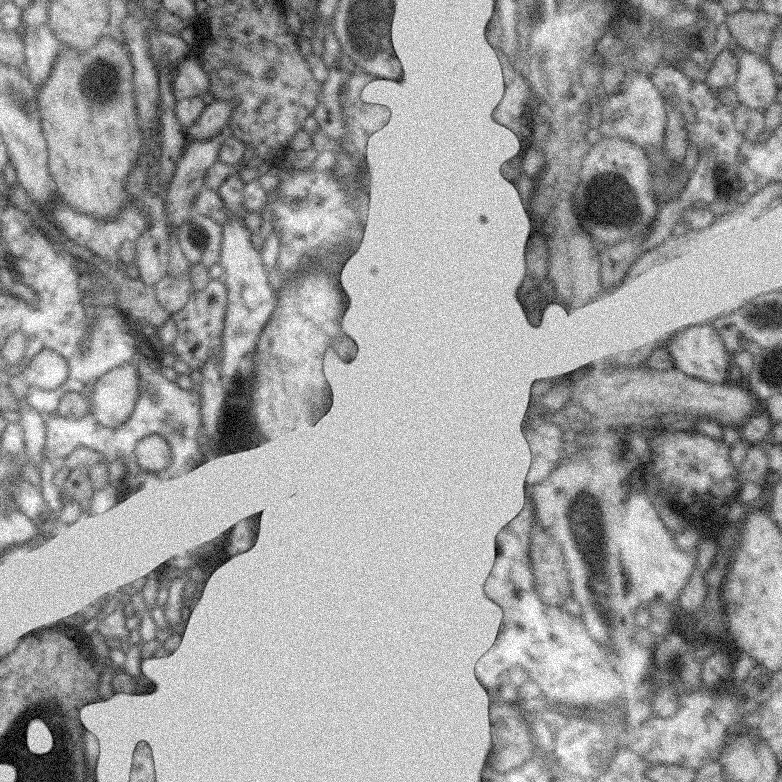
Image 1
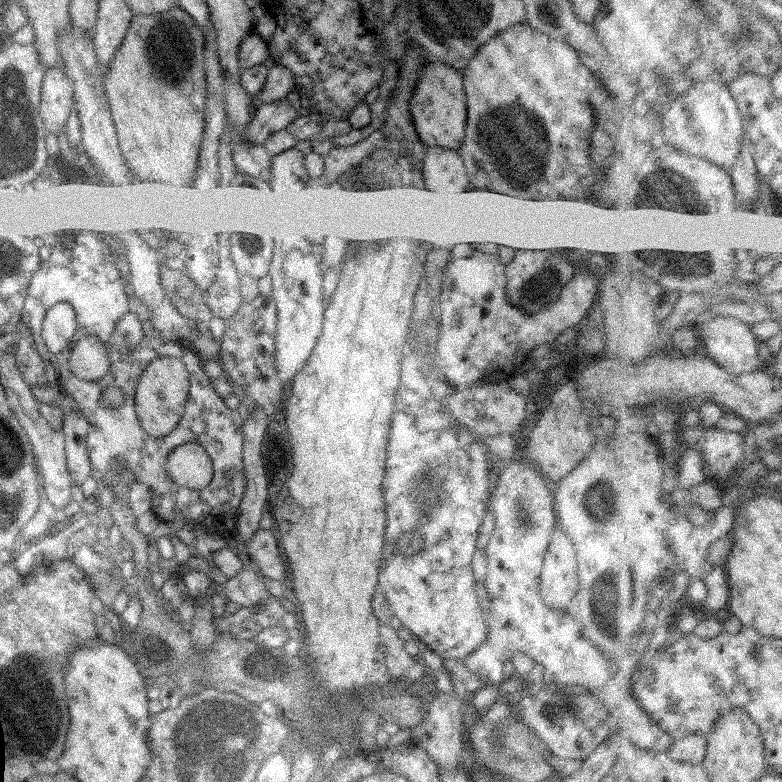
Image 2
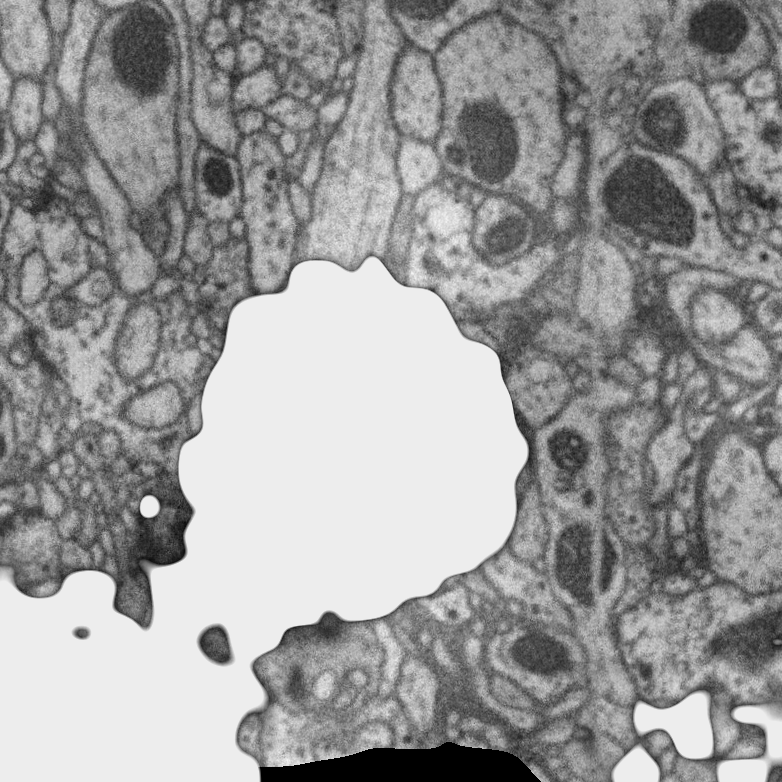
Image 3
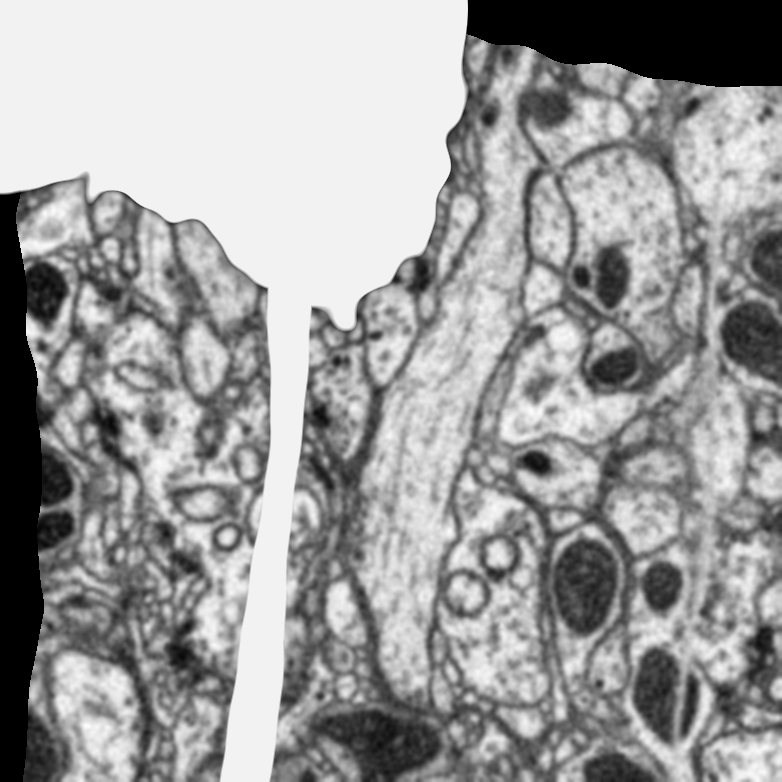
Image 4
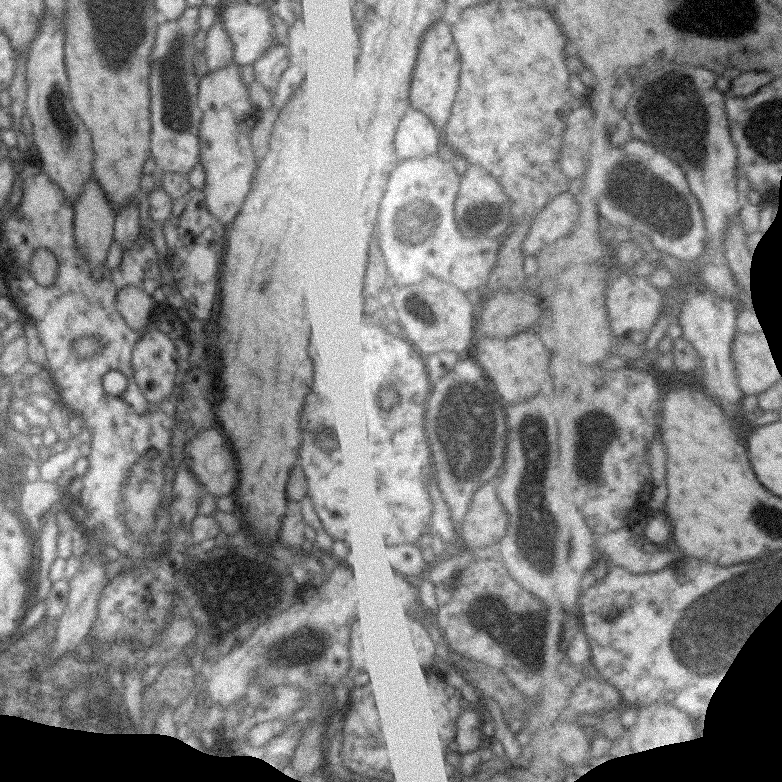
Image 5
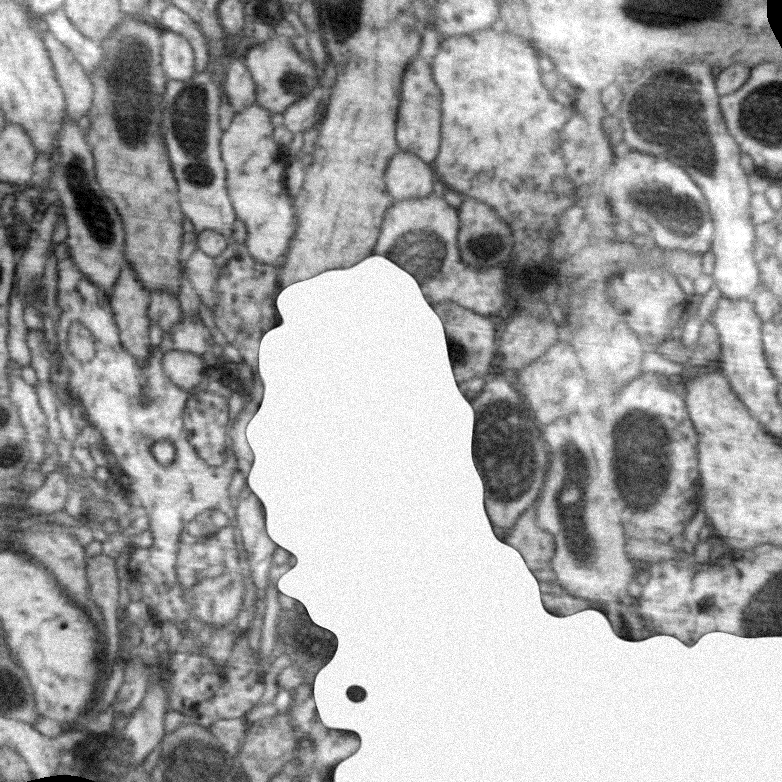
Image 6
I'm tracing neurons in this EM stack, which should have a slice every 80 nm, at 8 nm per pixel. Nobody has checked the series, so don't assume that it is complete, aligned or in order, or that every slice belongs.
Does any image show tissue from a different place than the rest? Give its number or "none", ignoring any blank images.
none

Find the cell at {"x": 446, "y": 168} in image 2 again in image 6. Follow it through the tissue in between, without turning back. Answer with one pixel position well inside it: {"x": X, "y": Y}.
{"x": 408, "y": 178}

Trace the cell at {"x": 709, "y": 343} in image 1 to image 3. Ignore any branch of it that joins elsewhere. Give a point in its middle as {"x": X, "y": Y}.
{"x": 718, "y": 320}

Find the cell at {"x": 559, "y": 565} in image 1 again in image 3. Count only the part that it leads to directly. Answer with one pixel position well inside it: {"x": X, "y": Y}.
{"x": 527, "y": 540}

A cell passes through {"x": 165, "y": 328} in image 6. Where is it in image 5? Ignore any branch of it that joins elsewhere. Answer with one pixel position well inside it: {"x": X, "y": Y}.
{"x": 127, "y": 227}

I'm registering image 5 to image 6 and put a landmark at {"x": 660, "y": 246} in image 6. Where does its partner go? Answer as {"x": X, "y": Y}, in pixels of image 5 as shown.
{"x": 645, "y": 247}

